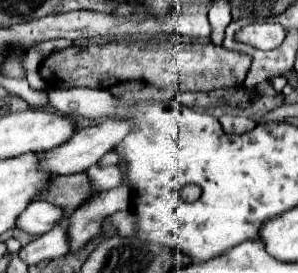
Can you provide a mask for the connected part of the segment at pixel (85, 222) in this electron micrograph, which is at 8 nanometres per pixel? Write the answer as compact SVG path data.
M123 183L117 189L101 191L89 201L85 201L79 209L69 215L67 235L69 235L69 253L83 249L95 235L101 233L103 219L121 211L129 209L131 205L131 191Z

